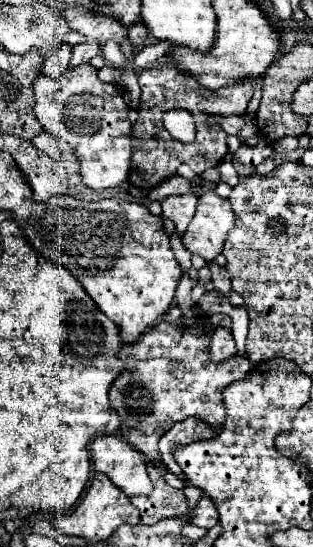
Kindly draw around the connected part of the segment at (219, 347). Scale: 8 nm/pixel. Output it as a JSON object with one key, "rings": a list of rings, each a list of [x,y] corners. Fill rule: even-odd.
{"rings":[[[216,327],[212,333],[210,357],[214,361],[224,361],[224,359],[230,359],[232,355],[236,355],[236,345],[234,345],[234,337],[232,337],[230,329]]]}

